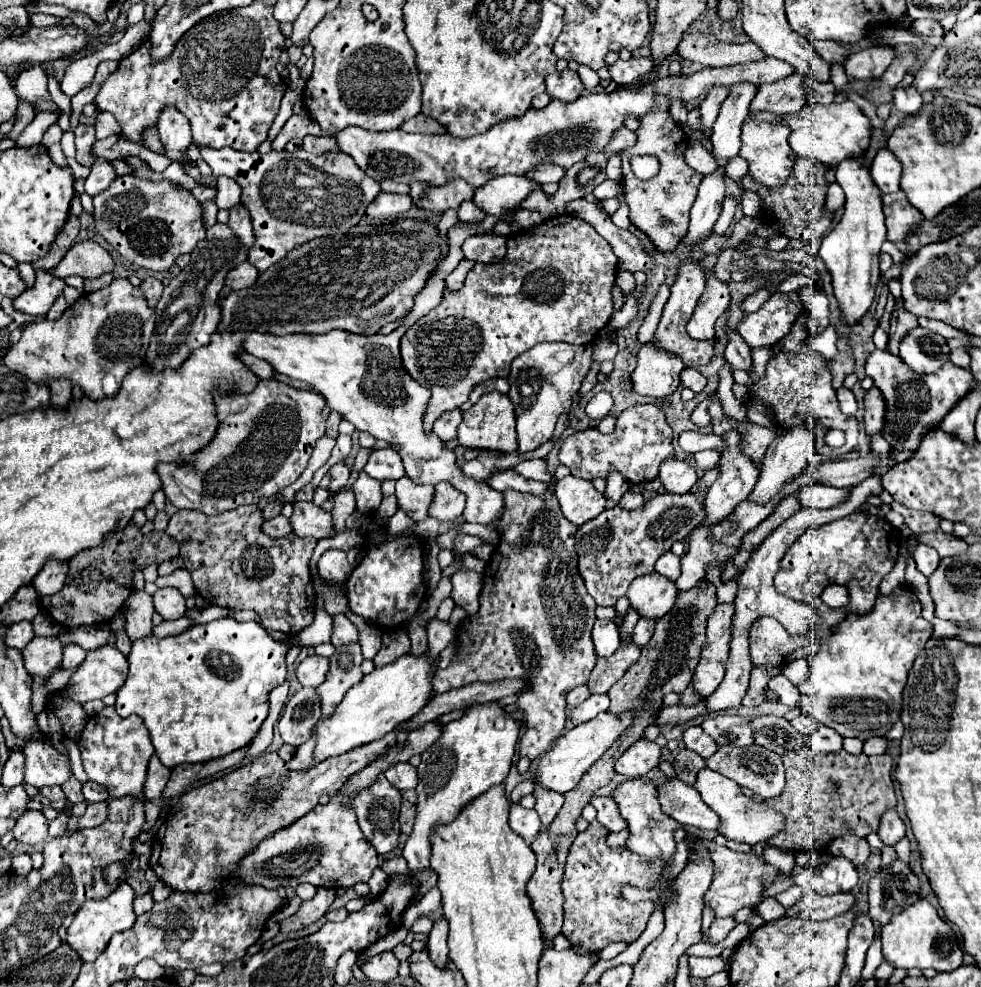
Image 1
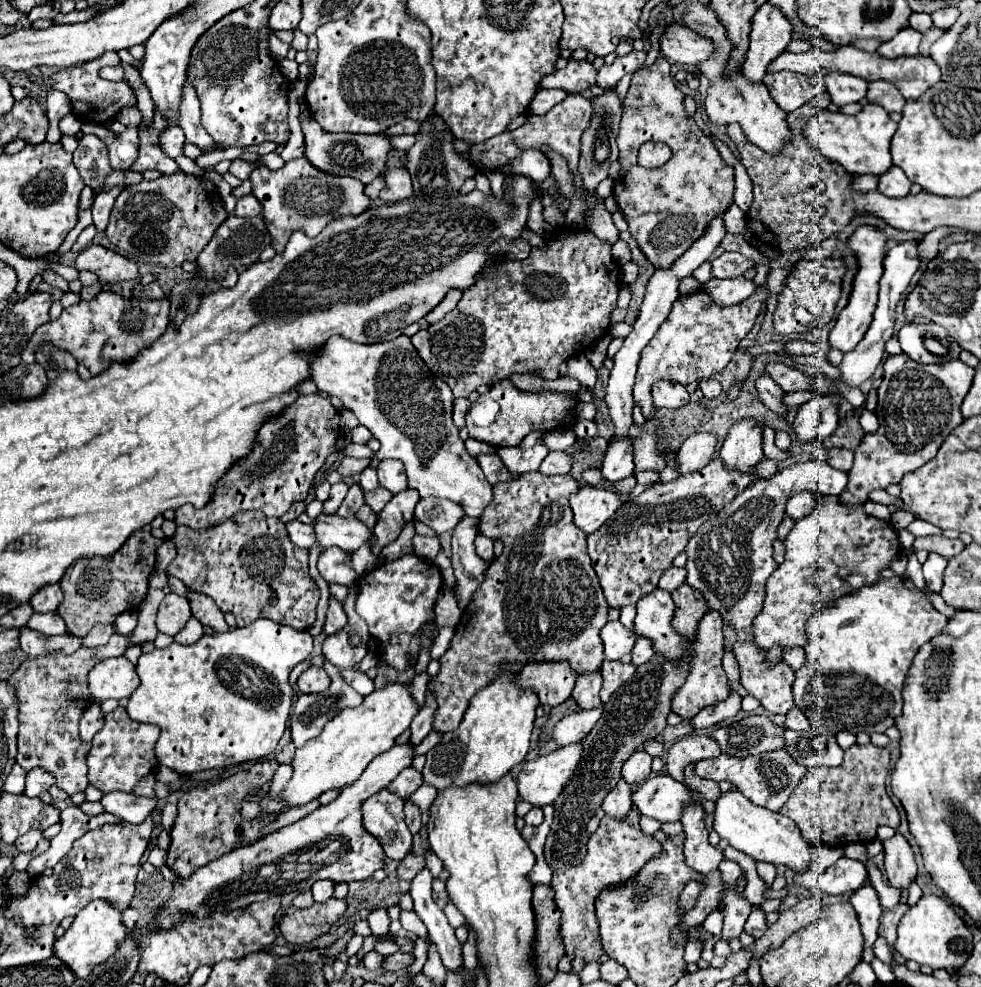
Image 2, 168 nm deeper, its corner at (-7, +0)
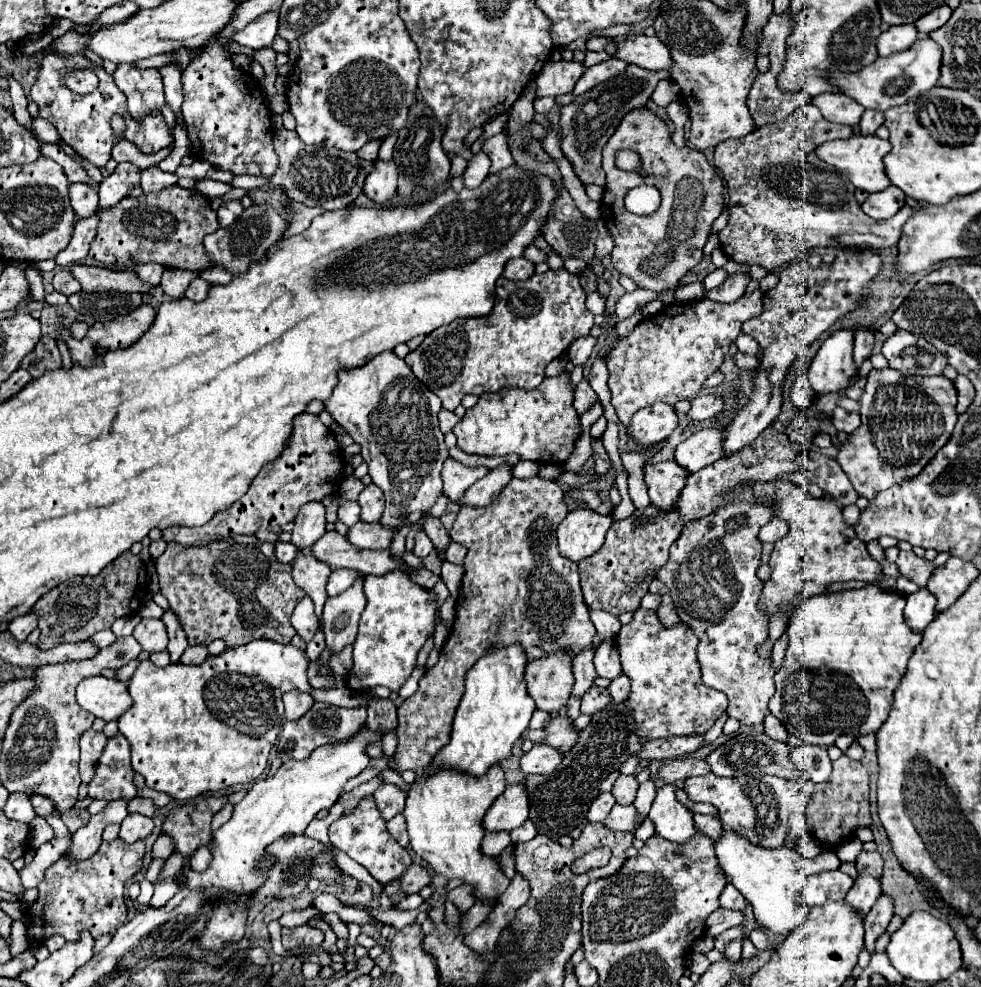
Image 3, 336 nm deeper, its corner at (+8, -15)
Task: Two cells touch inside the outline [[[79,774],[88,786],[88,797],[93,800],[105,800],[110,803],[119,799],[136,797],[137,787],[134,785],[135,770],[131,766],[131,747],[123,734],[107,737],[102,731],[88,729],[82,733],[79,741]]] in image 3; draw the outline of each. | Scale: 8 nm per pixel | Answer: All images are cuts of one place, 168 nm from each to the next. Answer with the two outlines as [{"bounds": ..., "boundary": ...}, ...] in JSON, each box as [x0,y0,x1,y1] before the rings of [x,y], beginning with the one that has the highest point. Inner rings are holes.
[{"bounds":[79,729,108,784],"boundary":[[[88,729],[82,733],[79,741],[80,756],[79,756],[79,774],[84,784],[89,783],[95,776],[95,770],[100,761],[100,756],[108,737],[104,732]]]},{"bounds":[87,734,136,803],"boundary":[[[123,734],[109,737],[100,756],[95,776],[87,783],[88,797],[110,803],[136,797],[135,770],[131,766],[131,747]]]}]

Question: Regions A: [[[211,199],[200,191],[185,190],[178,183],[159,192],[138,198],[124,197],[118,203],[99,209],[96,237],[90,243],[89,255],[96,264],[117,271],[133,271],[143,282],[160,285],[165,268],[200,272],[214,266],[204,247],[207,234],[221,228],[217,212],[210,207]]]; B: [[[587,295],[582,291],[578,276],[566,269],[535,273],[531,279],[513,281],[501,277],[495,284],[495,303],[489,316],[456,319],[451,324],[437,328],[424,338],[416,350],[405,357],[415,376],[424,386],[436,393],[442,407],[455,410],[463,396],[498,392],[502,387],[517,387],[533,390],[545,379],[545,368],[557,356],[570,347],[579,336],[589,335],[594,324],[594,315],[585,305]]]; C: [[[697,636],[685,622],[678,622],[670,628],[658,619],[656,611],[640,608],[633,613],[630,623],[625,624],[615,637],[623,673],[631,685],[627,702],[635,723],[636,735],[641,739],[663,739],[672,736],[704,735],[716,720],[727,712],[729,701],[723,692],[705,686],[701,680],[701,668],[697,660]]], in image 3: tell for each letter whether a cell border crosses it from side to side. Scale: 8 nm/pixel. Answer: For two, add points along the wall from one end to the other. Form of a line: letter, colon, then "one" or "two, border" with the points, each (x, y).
A: two, border (164, 268), (157, 262), (148, 261), (137, 263), (132, 268), (133, 270)
B: one
C: one

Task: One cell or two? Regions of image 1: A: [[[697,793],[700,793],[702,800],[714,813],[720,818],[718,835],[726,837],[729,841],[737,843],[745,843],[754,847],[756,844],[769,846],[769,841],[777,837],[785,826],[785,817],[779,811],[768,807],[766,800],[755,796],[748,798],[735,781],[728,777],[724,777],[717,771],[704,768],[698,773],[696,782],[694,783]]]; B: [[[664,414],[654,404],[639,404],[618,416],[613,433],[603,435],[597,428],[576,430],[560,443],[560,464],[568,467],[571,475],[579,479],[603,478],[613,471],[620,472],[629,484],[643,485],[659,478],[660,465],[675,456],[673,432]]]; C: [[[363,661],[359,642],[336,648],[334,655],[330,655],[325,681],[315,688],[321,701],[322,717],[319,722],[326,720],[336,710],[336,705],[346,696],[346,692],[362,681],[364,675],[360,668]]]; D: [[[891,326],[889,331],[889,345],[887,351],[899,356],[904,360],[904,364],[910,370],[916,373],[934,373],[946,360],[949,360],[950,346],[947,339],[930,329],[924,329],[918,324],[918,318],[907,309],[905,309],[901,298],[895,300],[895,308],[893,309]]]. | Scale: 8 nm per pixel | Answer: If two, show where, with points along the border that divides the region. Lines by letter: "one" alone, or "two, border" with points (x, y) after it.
A: one
B: one
C: one
D: two, border (918, 325), (910, 329), (899, 341), (899, 355)

